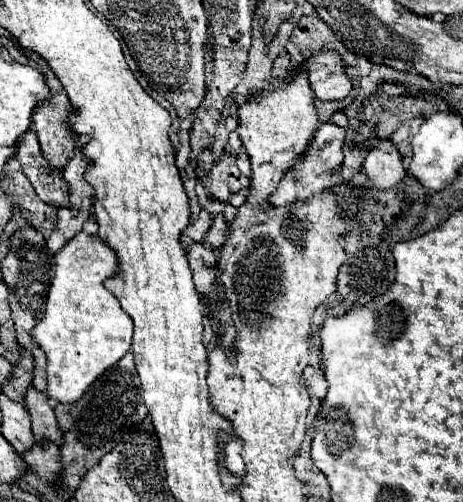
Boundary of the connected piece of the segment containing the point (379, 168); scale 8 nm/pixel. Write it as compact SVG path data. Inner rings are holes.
M382 138L376 148L372 148L366 156L364 170L370 176L372 184L380 190L388 190L398 184L406 172L402 164L402 156L390 138Z

